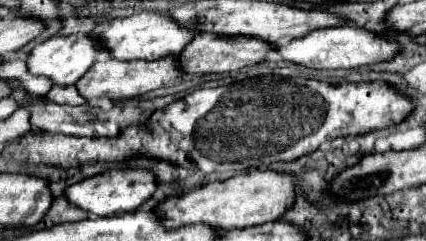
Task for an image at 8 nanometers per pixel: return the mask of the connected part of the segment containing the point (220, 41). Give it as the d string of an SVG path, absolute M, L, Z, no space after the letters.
M198 33L190 45L180 53L180 63L186 75L210 75L210 73L232 73L244 67L262 63L266 55L272 51L272 43L256 39L256 37L242 37L242 35L220 35L220 33Z

